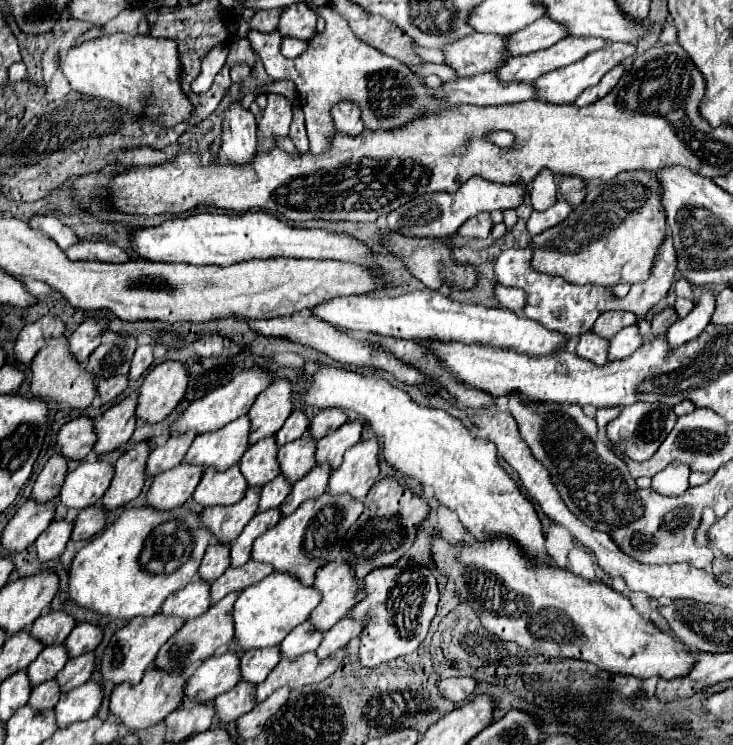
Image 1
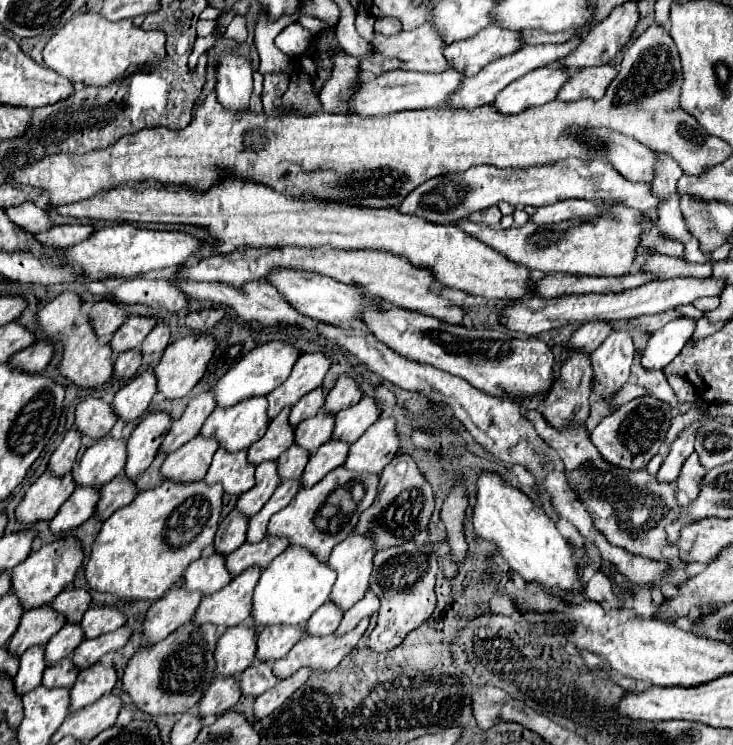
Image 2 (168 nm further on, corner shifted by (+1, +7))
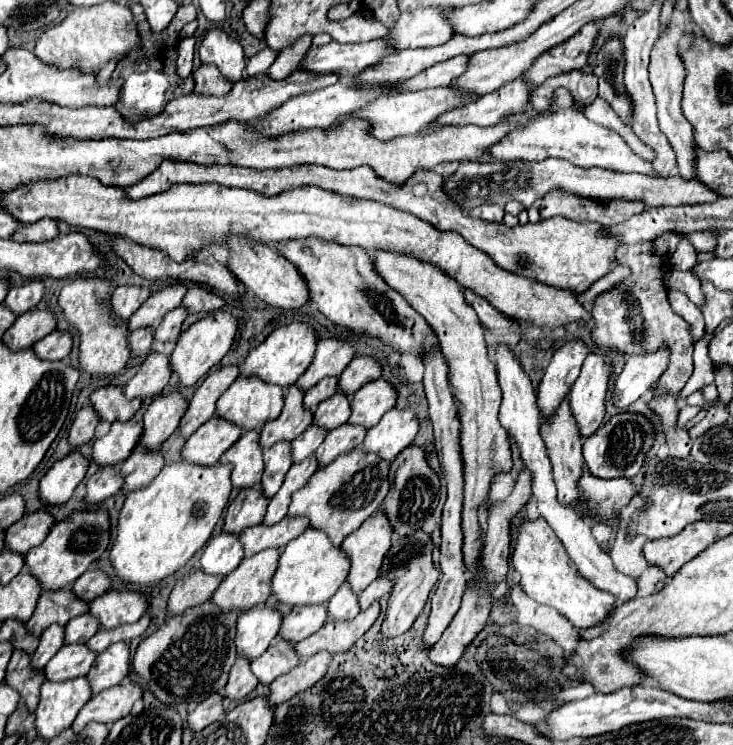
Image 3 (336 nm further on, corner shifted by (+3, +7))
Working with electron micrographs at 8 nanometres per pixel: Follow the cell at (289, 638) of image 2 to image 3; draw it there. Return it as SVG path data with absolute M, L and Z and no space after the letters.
M325 604L321 608L293 608L281 622L277 638L287 642L301 642L325 624Z

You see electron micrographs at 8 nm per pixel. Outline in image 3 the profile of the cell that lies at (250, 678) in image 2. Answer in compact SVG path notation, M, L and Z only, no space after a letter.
M273 640L263 656L251 662L251 672L259 678L259 684L271 684L275 678L287 674L299 662L293 652L293 644L283 640Z

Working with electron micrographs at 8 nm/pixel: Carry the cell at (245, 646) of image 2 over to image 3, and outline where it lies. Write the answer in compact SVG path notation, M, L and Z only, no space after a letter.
M267 606L243 612L237 620L237 636L235 636L237 656L247 660L255 660L257 656L261 656L275 640L281 620L283 616Z

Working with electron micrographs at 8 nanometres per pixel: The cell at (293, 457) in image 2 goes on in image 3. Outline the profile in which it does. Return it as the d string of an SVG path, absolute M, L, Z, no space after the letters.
M309 426L301 436L297 436L293 442L291 442L291 458L293 458L293 464L299 464L303 462L307 456L311 456L319 444L323 442L325 438L325 430L323 428L317 428L317 426Z

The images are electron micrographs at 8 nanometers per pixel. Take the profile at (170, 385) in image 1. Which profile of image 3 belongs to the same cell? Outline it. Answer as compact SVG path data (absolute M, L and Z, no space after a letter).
M219 310L213 316L205 316L205 318L197 320L189 330L185 330L179 336L179 342L169 358L173 374L179 376L179 384L183 388L195 386L215 364L219 364L219 360L229 352L235 332L237 332L237 320L223 310Z

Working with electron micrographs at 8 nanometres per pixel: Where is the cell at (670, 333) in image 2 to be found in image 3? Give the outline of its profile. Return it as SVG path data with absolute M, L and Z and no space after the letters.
M665 344L651 354L629 356L623 372L615 380L613 388L613 404L617 408L627 408L637 398L645 396L647 390L655 386L669 364L669 348Z

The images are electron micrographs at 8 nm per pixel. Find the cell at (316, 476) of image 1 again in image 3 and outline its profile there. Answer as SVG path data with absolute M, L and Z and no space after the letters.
M343 424L343 426L327 432L323 444L315 452L319 468L331 464L341 454L355 450L361 444L361 440L365 438L365 432L367 432L365 428L349 426L349 424Z

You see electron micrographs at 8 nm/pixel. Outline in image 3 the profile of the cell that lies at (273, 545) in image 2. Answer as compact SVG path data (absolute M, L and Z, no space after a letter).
M281 520L273 528L265 528L263 524L247 528L243 534L239 534L239 542L243 544L245 556L255 556L261 550L267 548L283 548L293 538L303 534L307 528L305 520Z

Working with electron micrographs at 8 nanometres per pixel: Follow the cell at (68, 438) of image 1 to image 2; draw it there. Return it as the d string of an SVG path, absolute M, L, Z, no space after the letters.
M87 398L75 410L75 428L93 440L107 436L115 422L117 418L111 404L101 398Z

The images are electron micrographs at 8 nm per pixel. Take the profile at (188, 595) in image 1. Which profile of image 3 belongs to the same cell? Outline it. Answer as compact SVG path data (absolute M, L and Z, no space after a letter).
M221 532L217 538L211 538L207 542L201 554L201 570L213 576L229 576L241 560L243 552L237 536Z

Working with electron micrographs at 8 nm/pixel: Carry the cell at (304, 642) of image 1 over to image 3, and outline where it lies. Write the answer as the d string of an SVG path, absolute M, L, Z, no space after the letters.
M343 582L335 596L327 602L329 620L351 620L359 614L357 610L357 596L351 592L349 584Z

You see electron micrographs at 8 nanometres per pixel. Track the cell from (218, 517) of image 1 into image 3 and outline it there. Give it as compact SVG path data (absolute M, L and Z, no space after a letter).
M275 444L273 448L263 452L265 470L261 478L261 492L265 498L271 498L283 484L287 470L291 468L289 460L289 444Z

